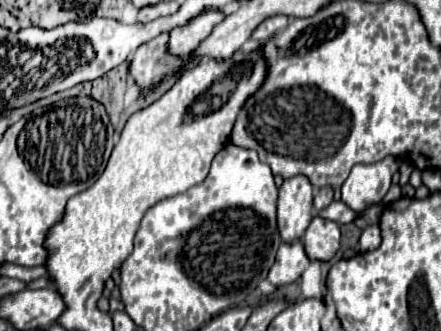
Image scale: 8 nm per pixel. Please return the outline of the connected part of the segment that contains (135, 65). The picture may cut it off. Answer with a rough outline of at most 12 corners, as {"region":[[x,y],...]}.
{"region":[[169,33],[143,43],[131,57],[131,77],[149,89],[155,75],[183,61],[167,57]]}

